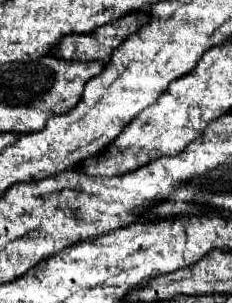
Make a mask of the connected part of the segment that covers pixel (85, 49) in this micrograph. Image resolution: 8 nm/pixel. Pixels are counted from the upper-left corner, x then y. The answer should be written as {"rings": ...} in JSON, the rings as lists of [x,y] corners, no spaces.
{"rings":[[[124,21],[108,23],[106,27],[94,29],[94,35],[66,35],[52,51],[52,55],[72,61],[104,61],[108,63],[110,53],[134,31]]]}

